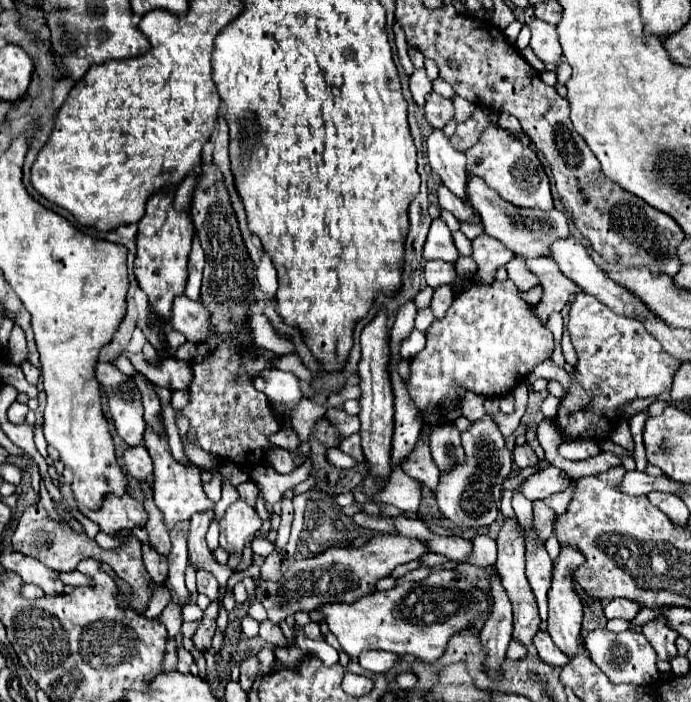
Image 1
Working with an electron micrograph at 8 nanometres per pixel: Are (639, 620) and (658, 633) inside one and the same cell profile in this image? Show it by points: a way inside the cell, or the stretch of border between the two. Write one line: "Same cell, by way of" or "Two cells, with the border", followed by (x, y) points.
Two cells, with the border (641, 628), (642, 626), (648, 624), (648, 622), (655, 620), (659, 615)

